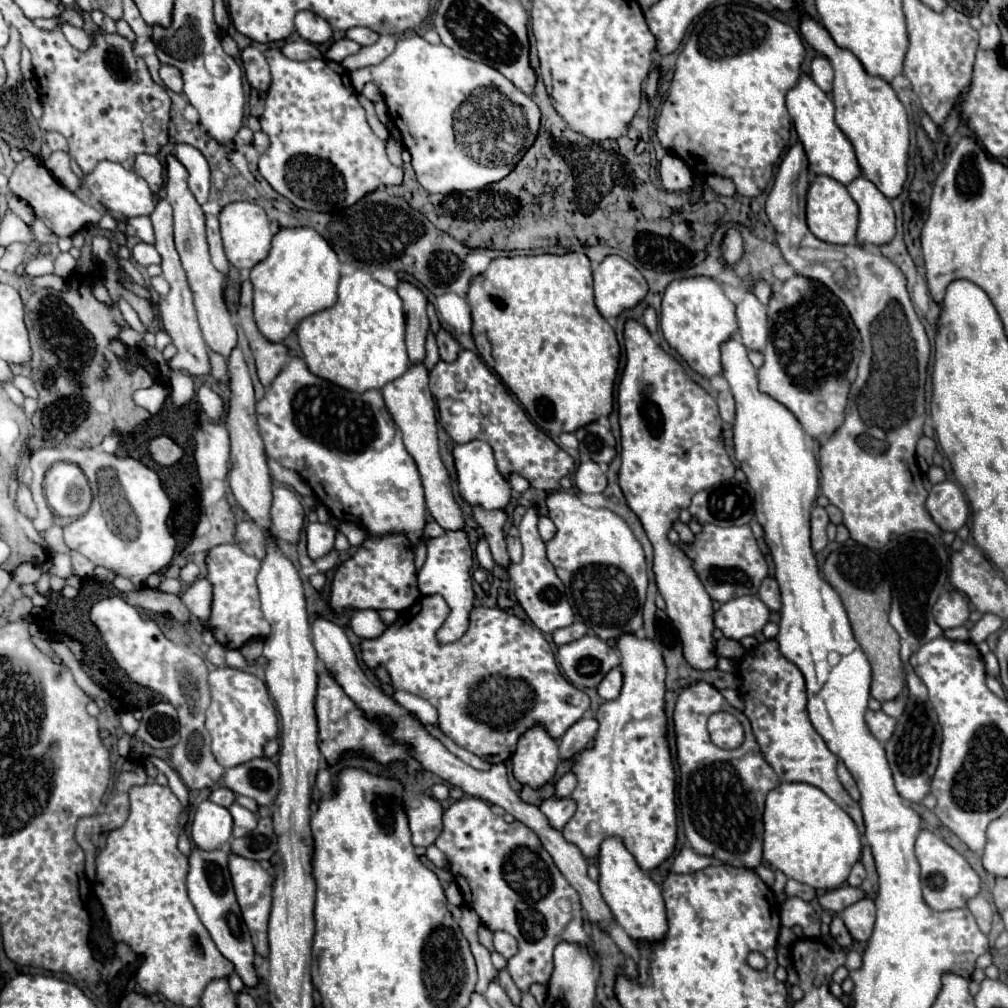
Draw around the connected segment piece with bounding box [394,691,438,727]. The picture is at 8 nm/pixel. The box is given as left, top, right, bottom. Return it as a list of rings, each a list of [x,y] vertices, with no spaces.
[[[396,691],[394,699],[408,711],[412,711],[424,725],[434,725],[438,727],[438,711],[422,697],[412,695],[412,693],[404,693],[404,691]]]

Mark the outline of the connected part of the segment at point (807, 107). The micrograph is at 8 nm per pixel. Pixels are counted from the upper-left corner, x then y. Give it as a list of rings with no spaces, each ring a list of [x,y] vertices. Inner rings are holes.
[[[802,75],[798,85],[788,91],[786,107],[790,111],[794,129],[798,133],[798,141],[802,143],[804,153],[808,157],[808,169],[816,175],[828,175],[842,185],[852,183],[860,175],[860,167],[858,167],[852,143],[844,137],[844,133],[834,123],[832,99],[820,87],[816,87],[816,83],[812,83],[808,75]]]

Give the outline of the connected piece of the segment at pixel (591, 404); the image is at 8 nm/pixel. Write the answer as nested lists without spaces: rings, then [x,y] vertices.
[[[564,253],[564,255],[514,255],[514,257],[496,257],[490,267],[476,275],[470,283],[468,291],[468,303],[472,309],[472,337],[476,343],[476,349],[480,357],[486,361],[490,369],[494,369],[500,379],[508,385],[508,389],[518,397],[530,419],[546,433],[560,435],[560,433],[574,433],[576,429],[596,421],[602,415],[610,415],[612,411],[612,391],[614,391],[614,379],[618,371],[618,355],[620,347],[616,341],[614,329],[608,325],[608,321],[600,315],[600,311],[594,305],[594,293],[592,293],[592,271],[590,271],[590,259],[584,253]]]

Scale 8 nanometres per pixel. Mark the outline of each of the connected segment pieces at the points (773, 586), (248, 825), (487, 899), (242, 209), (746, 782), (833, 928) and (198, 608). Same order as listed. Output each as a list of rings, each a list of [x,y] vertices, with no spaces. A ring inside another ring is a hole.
[[[766,577],[760,585],[758,597],[772,609],[772,611],[780,611],[780,587],[776,583],[774,577]]]
[[[234,803],[234,805],[228,807],[228,811],[232,813],[232,819],[234,819],[234,831],[232,831],[234,837],[244,837],[244,835],[250,833],[252,829],[256,829],[258,819],[256,819],[256,815],[254,815],[252,811],[248,811],[246,807]]]
[[[464,797],[446,809],[444,829],[434,845],[444,851],[464,903],[480,915],[488,929],[506,931],[516,937],[518,953],[508,961],[506,971],[522,993],[532,983],[548,981],[552,951],[560,939],[590,943],[582,927],[578,893],[566,883],[536,833],[522,823],[506,823],[490,811],[486,801]],[[560,899],[568,899],[570,911],[560,907]]]
[[[238,201],[238,203],[230,203],[226,205],[220,215],[220,229],[222,229],[222,241],[224,241],[224,251],[228,261],[238,267],[238,269],[252,269],[256,263],[260,263],[268,251],[270,251],[270,243],[272,243],[272,227],[270,221],[264,213],[264,209],[256,203],[250,201]]]
[[[698,681],[678,695],[672,721],[676,733],[676,759],[680,769],[680,813],[692,849],[700,855],[716,855],[716,851],[734,853],[734,859],[728,859],[728,865],[732,867],[760,865],[764,799],[772,787],[780,785],[780,781],[770,763],[764,759],[760,745],[752,735],[750,721],[744,713],[734,709],[714,685],[706,681]],[[716,711],[736,715],[746,731],[744,745],[738,749],[720,749],[710,741],[706,723],[708,717]]]
[[[836,915],[836,917],[832,919],[832,923],[830,923],[830,935],[838,941],[840,947],[850,947],[850,945],[852,945],[852,937],[850,937],[844,921],[842,921],[838,915]]]
[[[198,579],[182,593],[182,603],[188,607],[188,611],[200,619],[208,621],[210,617],[210,605],[212,605],[212,585],[206,579]]]

